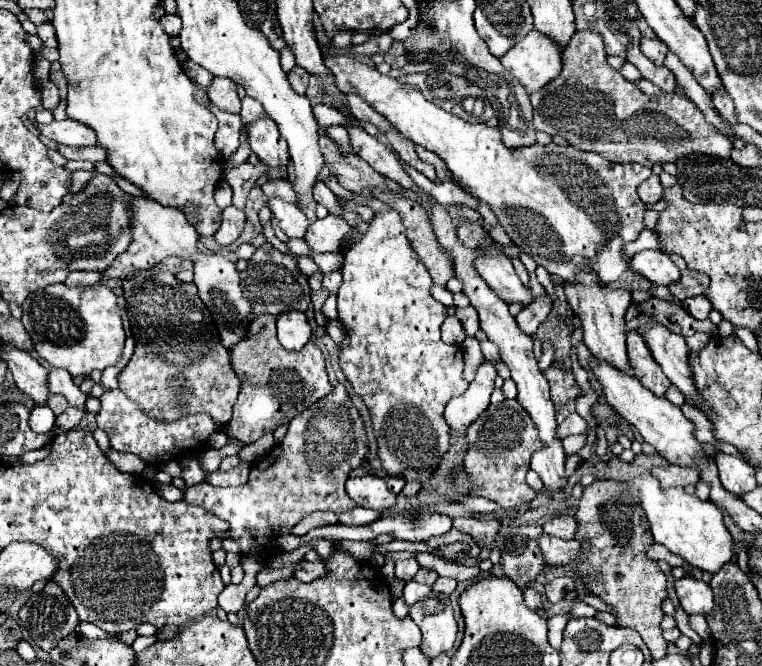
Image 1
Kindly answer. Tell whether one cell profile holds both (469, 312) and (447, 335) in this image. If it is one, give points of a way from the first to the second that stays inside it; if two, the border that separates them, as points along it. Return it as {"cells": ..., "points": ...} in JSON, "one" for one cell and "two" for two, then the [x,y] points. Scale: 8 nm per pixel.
{"cells":"two","points":[[454,316],[457,317],[457,319],[461,322],[461,325],[465,330],[466,336]]}

